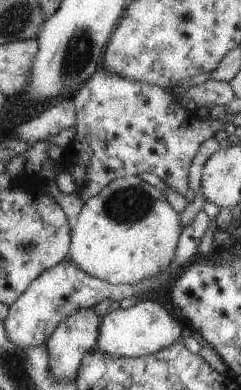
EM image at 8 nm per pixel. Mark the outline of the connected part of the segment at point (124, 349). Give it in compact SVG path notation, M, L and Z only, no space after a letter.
M150 296L129 308L122 309L119 307L107 311L100 323L96 350L99 353L125 358L151 355L151 353L157 353L157 351L169 347L175 339L185 337L188 332L189 328L171 316L171 313L158 301L158 296Z

